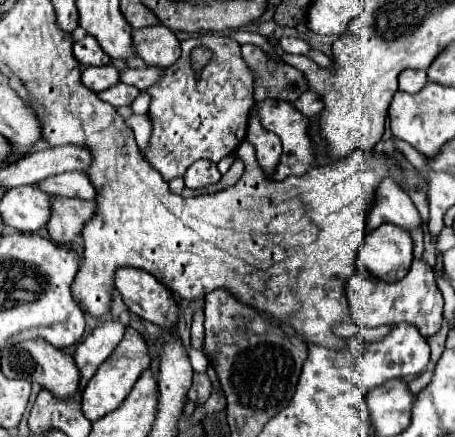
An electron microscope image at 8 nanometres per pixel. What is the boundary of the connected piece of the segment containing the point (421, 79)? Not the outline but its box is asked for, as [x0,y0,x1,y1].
[399,69,427,93]

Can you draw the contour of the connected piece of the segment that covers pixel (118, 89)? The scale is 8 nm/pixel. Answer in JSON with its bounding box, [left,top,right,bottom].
[97,83,139,107]

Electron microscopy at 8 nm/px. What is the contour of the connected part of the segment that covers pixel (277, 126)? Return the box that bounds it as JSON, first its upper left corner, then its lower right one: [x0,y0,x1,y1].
[257,99,315,181]

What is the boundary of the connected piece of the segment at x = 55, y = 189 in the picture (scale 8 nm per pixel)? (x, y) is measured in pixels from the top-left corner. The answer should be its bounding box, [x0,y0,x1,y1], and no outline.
[37,171,97,199]

